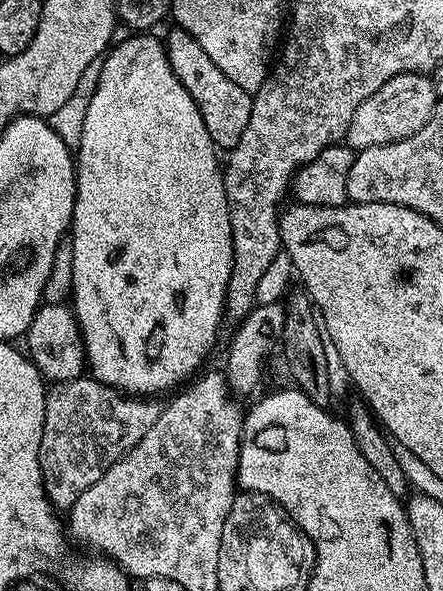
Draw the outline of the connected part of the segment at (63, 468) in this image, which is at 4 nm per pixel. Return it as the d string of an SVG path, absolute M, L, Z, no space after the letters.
M83 375L71 381L55 381L47 388L44 403L44 431L40 439L42 482L55 510L68 511L140 439L162 414L157 400L127 395Z

